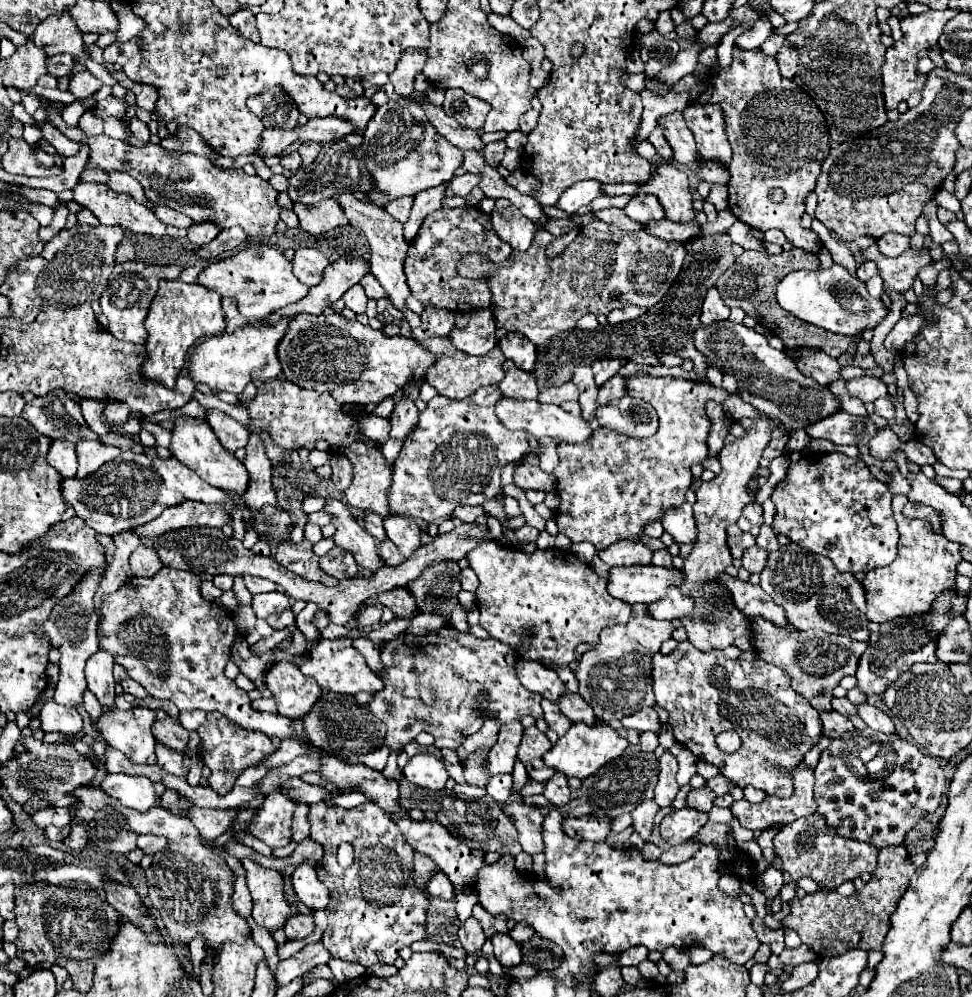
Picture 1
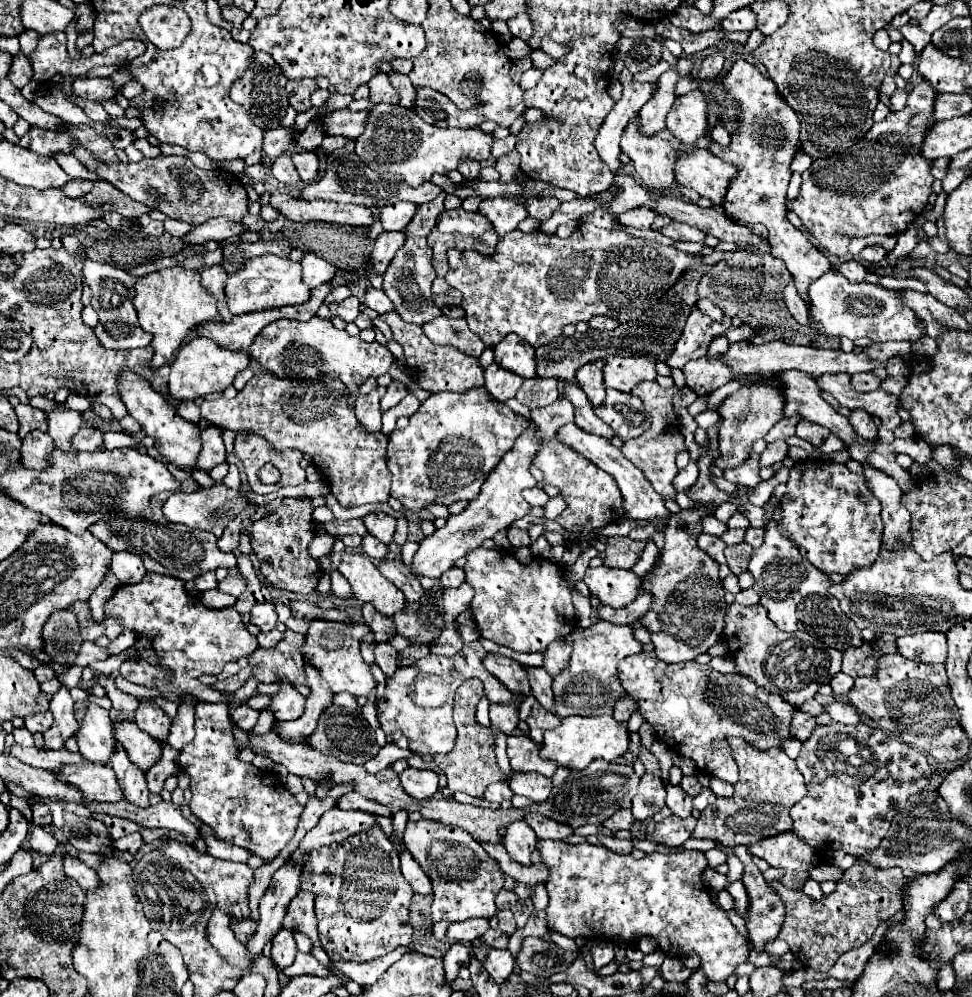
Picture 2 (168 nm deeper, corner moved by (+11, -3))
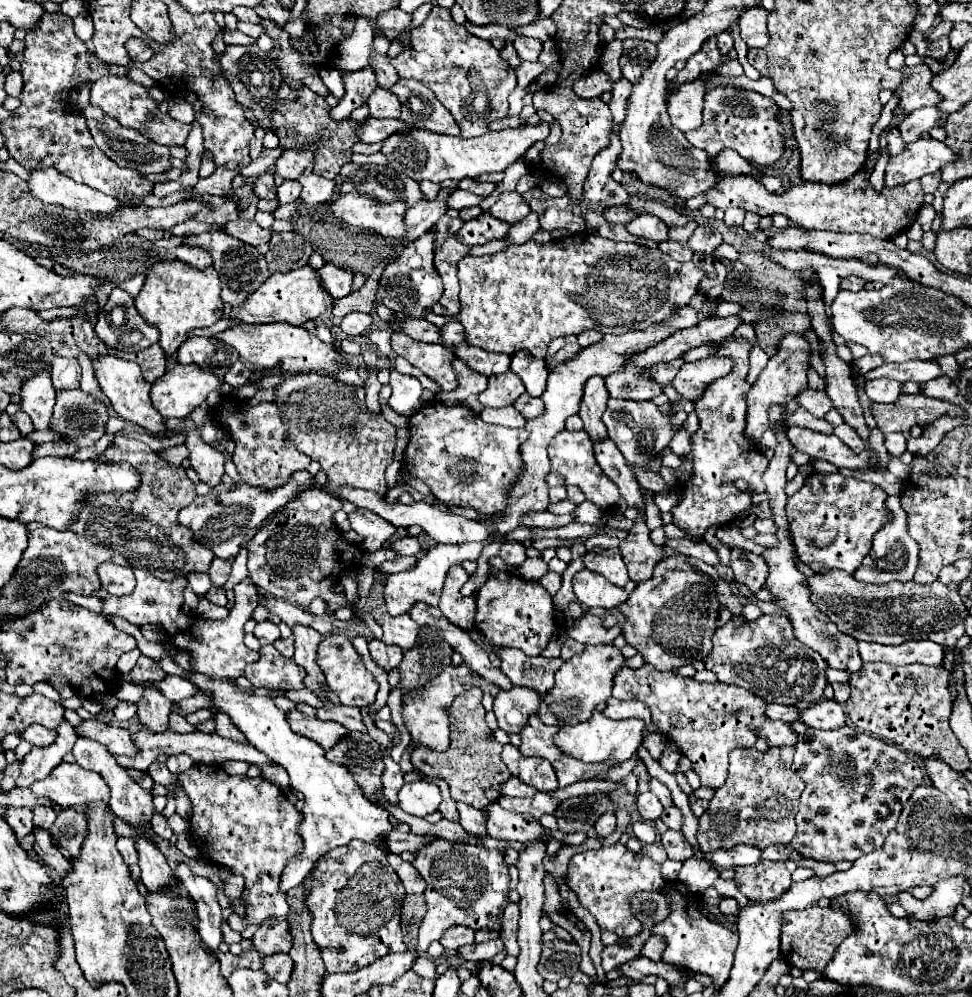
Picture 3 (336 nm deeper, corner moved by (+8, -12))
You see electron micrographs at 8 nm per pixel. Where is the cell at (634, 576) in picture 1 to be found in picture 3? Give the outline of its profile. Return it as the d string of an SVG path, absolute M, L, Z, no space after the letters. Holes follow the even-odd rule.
M582 570L574 576L574 594L588 608L616 608L628 600L628 592L624 588L590 570Z

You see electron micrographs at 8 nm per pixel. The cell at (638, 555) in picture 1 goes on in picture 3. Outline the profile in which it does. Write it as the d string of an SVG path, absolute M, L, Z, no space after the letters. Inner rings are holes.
M608 548L608 550L602 550L602 552L586 554L584 566L592 572L602 574L604 578L608 578L616 586L624 586L630 580L628 568L626 568L618 548Z

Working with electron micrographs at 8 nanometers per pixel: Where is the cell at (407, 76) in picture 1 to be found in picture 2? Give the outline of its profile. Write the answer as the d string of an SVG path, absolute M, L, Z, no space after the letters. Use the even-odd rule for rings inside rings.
M377 73L371 81L369 81L369 89L371 89L371 95L369 95L369 101L373 105L377 103L393 103L397 105L399 103L399 95L397 91L389 85L389 79L385 73Z

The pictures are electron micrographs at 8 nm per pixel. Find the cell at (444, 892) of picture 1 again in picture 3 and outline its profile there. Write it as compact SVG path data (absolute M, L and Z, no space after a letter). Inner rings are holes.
M388 854L388 862L390 862L392 868L398 872L400 880L402 880L402 884L404 884L404 888L406 888L406 894L424 894L424 888L426 888L424 878L416 872L416 868L414 868L410 862L402 860L402 858L396 856L396 854Z

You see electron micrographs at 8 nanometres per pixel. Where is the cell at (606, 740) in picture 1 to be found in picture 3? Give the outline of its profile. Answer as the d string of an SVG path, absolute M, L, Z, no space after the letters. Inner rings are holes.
M594 714L588 722L582 722L576 726L562 726L560 732L554 736L554 744L564 754L574 756L588 764L598 764L598 762L622 764L636 754L642 738L644 738L644 722L642 720L636 720L636 718L610 720L610 718L604 718L602 714Z

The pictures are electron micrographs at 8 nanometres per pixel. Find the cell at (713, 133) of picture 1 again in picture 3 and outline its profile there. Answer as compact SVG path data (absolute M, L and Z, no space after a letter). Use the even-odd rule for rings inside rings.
M704 78L684 84L676 96L668 100L668 114L672 126L680 132L690 132L702 126L702 98L704 98Z

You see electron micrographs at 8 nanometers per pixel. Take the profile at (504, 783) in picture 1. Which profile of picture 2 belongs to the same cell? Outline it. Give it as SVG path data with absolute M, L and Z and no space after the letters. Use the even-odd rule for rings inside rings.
M503 781L491 783L491 785L487 787L487 791L485 791L485 799L497 801L497 803L501 803L501 801L505 801L505 799L511 799L511 797L513 797L513 793L511 793L509 785L503 783Z

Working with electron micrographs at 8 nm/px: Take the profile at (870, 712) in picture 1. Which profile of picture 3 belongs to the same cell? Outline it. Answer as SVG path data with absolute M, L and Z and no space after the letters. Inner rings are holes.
M820 700L812 708L802 710L802 720L810 728L820 728L820 730L838 730L846 726L846 712L836 700Z

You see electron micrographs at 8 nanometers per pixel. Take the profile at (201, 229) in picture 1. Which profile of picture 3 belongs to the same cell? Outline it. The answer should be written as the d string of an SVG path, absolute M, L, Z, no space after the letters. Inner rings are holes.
M236 220L236 222L228 222L224 226L224 232L228 236L234 236L250 246L260 246L260 244L266 244L272 236L272 230L270 228L260 228L254 220L250 222L244 222L244 220Z

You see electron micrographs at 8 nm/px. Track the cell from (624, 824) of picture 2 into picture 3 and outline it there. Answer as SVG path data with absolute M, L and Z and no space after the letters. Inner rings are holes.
M606 812L604 816L600 816L600 820L596 822L596 832L598 832L598 836L608 836L608 834L612 834L616 830L616 816L614 814L610 814L610 812Z

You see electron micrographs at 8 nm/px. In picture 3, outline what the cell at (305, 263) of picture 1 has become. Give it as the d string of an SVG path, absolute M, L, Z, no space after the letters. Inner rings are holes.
M326 262L322 268L318 268L318 276L320 276L320 284L322 288L334 298L342 298L342 296L348 296L350 294L350 286L352 286L352 278L354 274L336 266L336 264L330 264Z

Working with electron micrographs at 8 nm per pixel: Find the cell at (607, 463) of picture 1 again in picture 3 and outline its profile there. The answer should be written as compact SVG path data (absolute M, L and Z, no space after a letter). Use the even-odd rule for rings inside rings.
M580 430L580 432L560 432L554 436L552 444L548 446L548 456L552 462L552 470L564 476L564 484L566 486L578 486L586 500L594 502L602 512L612 512L620 500L620 492L616 488L616 484L612 484L612 480L608 480L608 476L604 476L604 472L600 472L600 466L596 464L596 458L592 456L592 440L590 436Z

